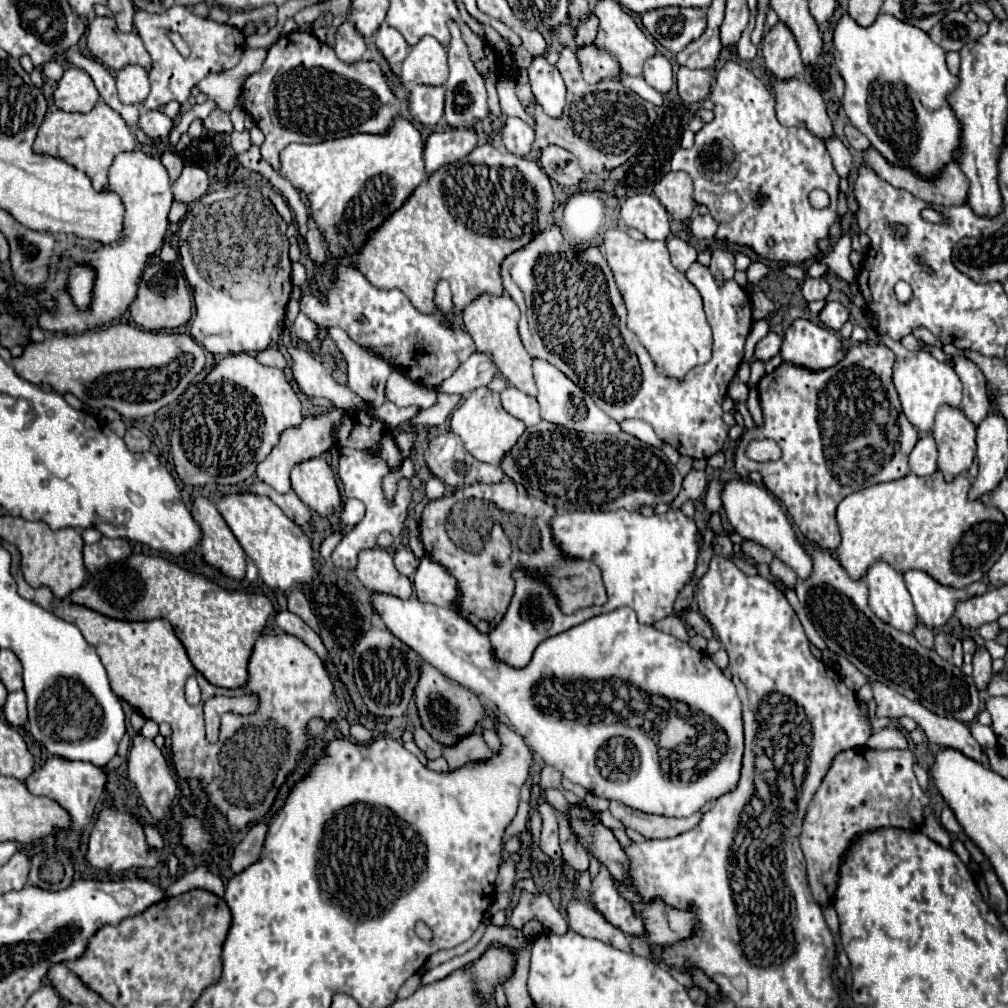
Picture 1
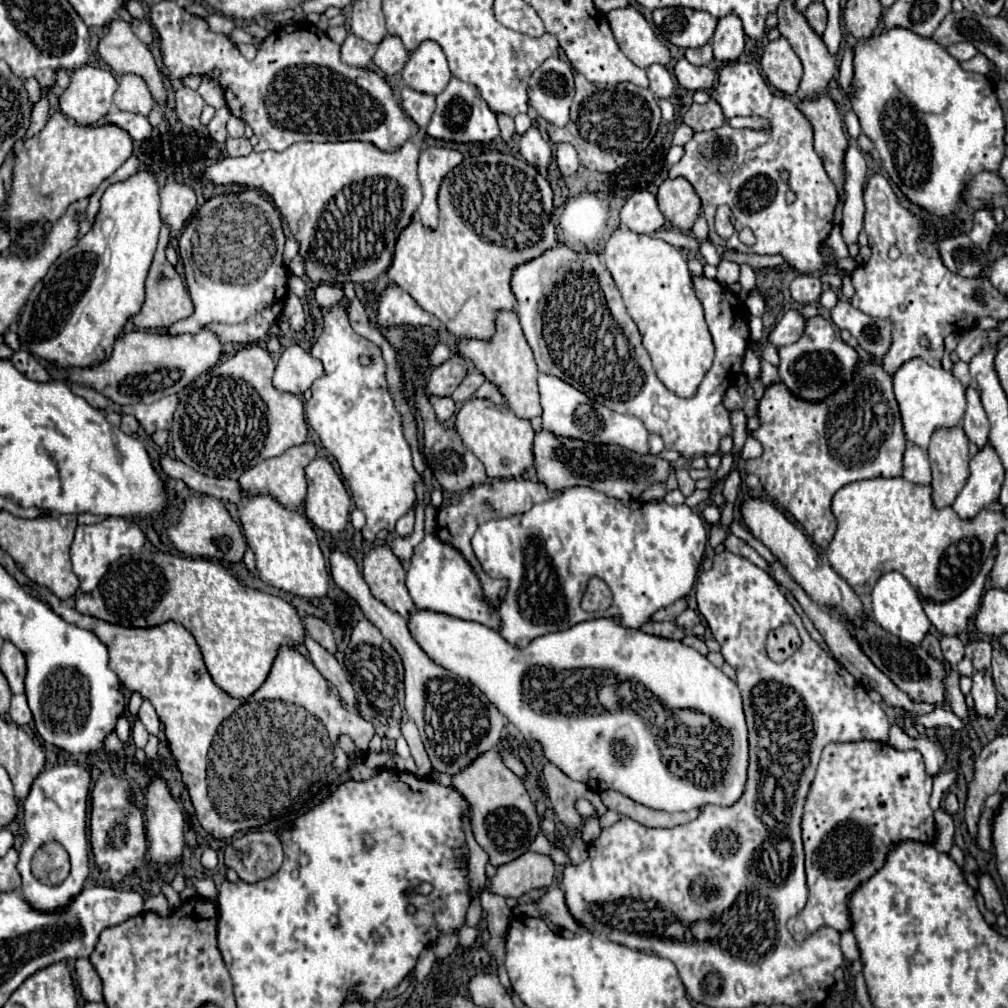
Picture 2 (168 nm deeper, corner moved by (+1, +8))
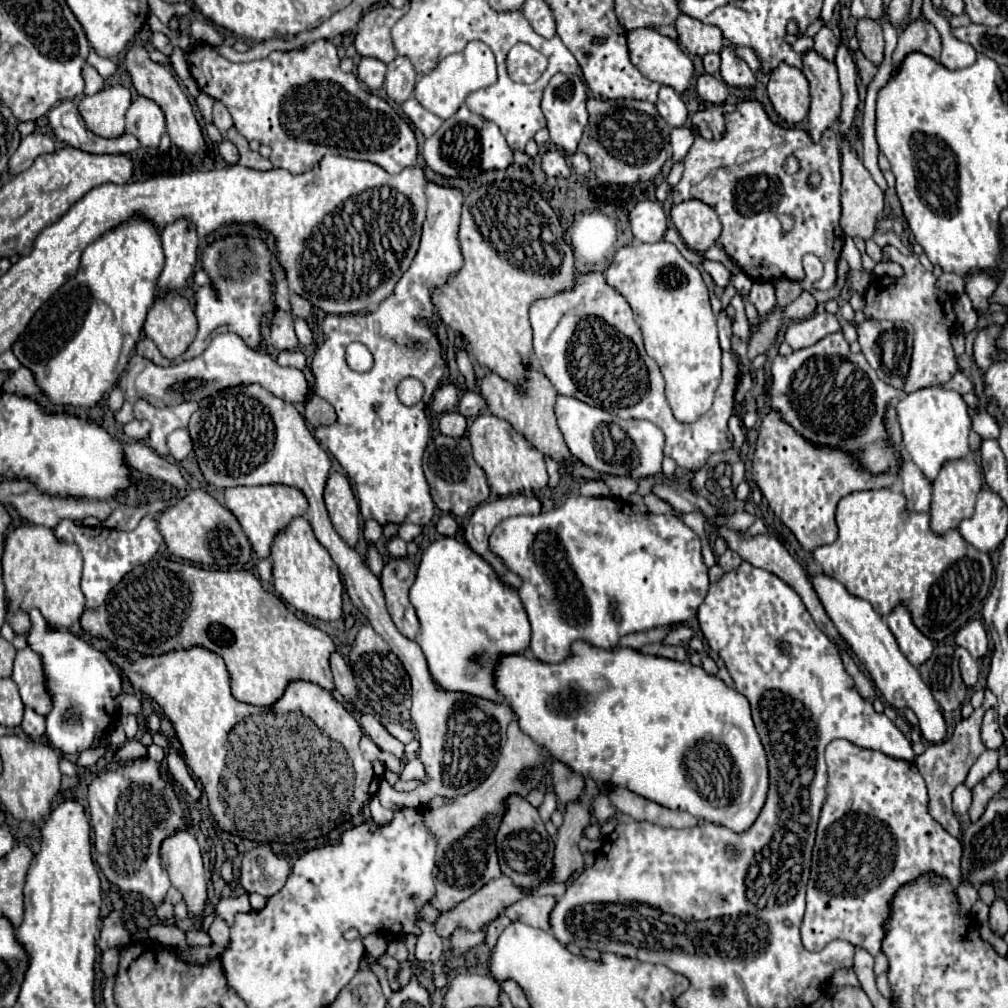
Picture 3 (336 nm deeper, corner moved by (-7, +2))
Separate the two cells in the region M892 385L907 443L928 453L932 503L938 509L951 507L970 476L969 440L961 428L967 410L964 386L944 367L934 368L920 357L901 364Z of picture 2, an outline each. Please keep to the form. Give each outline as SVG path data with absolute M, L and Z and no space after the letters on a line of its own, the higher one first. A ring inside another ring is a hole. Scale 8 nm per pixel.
M920 357L913 358L897 369L892 385L907 443L927 451L936 431L962 425L967 410L965 389L944 367L934 368Z
M961 426L940 429L933 434L927 448L928 461L931 466L932 503L938 509L951 507L970 476L971 462L969 440Z

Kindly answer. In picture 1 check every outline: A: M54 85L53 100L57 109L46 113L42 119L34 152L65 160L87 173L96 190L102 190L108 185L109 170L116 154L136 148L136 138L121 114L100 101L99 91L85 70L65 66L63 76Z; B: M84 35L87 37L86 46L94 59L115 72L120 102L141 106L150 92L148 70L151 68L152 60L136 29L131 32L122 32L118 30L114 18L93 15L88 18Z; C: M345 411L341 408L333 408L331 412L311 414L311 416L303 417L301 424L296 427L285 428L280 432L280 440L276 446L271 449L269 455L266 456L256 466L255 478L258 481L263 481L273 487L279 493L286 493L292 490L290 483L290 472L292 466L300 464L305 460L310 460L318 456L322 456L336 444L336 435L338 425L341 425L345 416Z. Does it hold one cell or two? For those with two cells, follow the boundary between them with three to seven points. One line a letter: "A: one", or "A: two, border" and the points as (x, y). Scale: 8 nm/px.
A: two, border (100, 101), (85, 112), (57, 109)
B: two, border (147, 71), (137, 63), (128, 63), (115, 72)
C: one

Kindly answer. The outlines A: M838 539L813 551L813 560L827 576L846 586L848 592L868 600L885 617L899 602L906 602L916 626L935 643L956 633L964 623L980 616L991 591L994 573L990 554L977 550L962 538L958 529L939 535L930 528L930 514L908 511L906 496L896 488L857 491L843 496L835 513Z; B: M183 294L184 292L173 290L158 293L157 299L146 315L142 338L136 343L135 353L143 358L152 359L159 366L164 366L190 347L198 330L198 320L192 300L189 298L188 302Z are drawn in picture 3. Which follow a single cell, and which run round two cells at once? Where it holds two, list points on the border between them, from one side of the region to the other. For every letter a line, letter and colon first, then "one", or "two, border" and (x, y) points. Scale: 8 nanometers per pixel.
A: one
B: two, border (142, 336), (146, 336), (168, 361)

